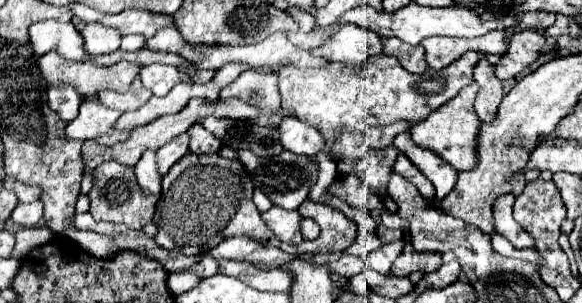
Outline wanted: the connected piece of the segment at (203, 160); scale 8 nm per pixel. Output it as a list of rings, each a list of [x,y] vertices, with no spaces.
[[[187,153],[187,157],[175,163],[163,177],[163,191],[153,217],[153,223],[157,225],[155,243],[159,243],[161,249],[175,249],[185,255],[207,253],[223,239],[235,235],[247,235],[265,245],[283,247],[283,243],[263,223],[251,195],[253,183],[239,161],[219,155]]]

